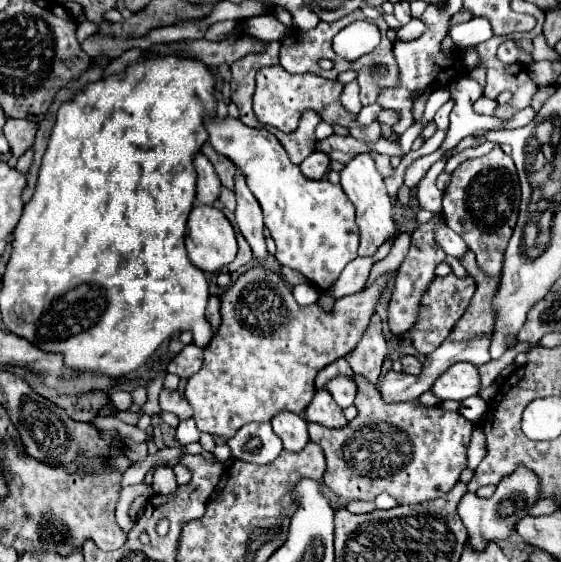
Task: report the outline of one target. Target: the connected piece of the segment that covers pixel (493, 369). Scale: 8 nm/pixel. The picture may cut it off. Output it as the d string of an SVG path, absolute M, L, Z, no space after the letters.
M518 343L516 346L508 349L500 359L491 360L490 362L478 366L478 372L481 380L481 387L478 395L492 385L498 375L500 375L502 369L506 368L508 365L511 365L514 361L516 355L520 352L525 352L528 349L527 343Z

